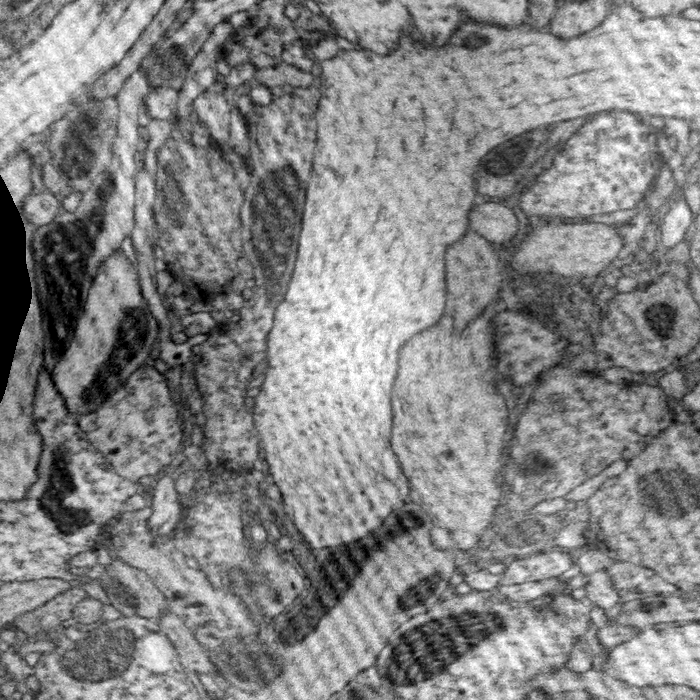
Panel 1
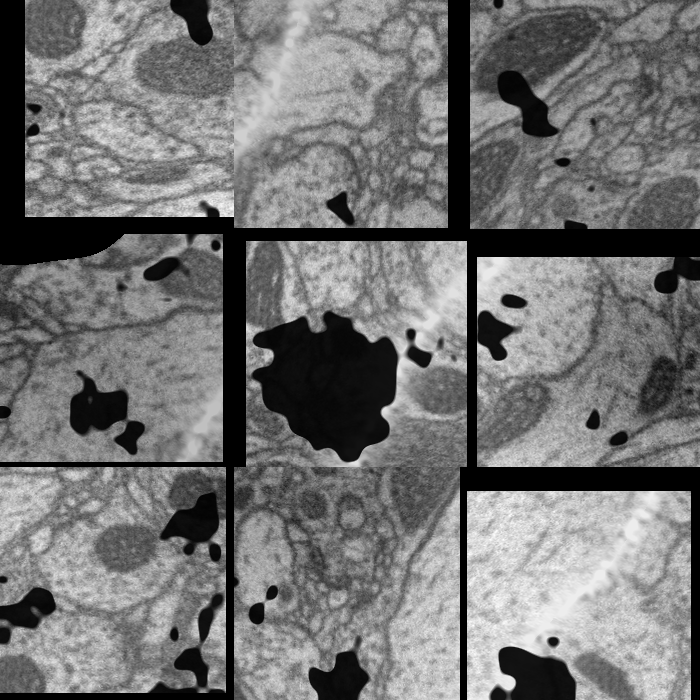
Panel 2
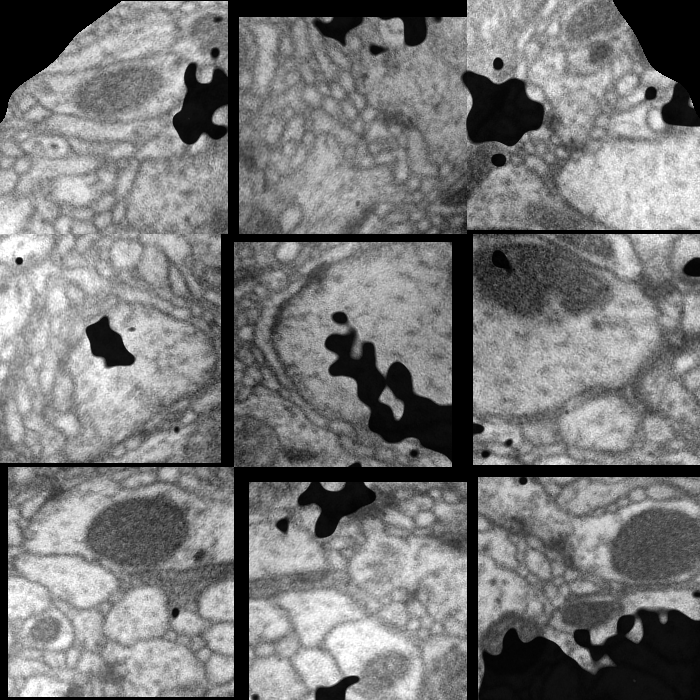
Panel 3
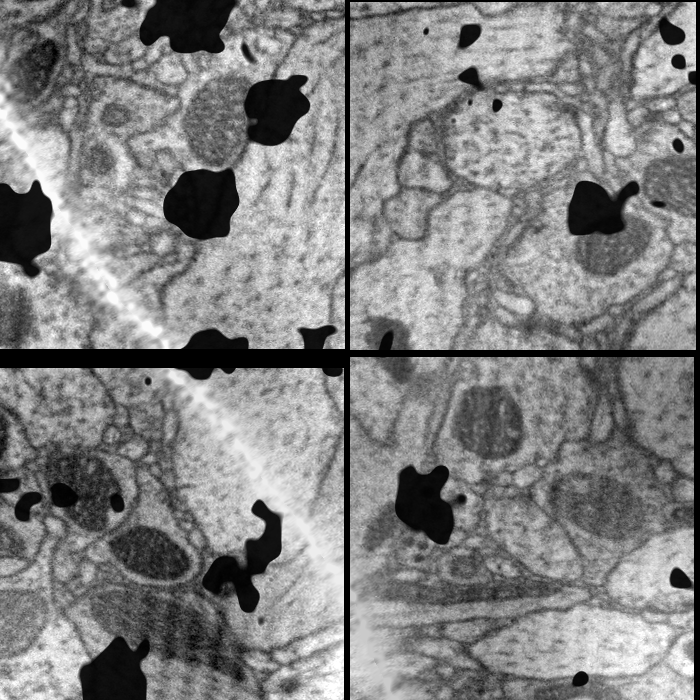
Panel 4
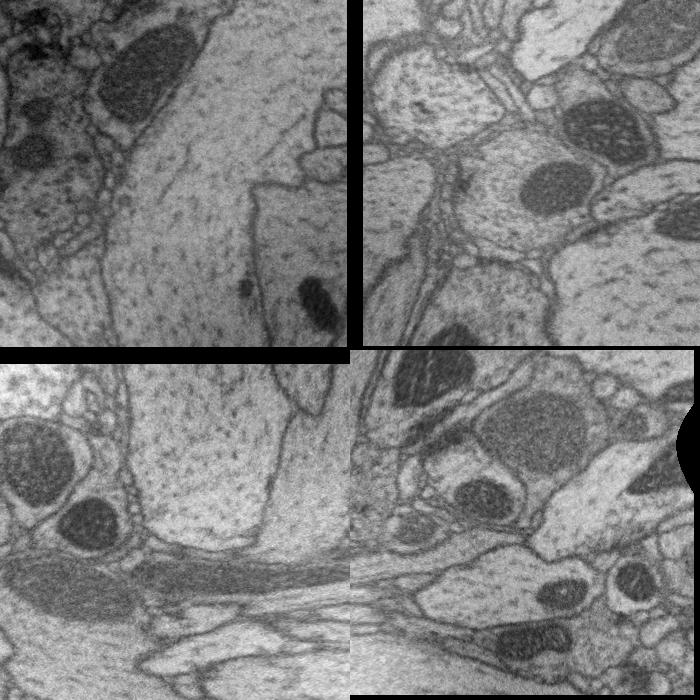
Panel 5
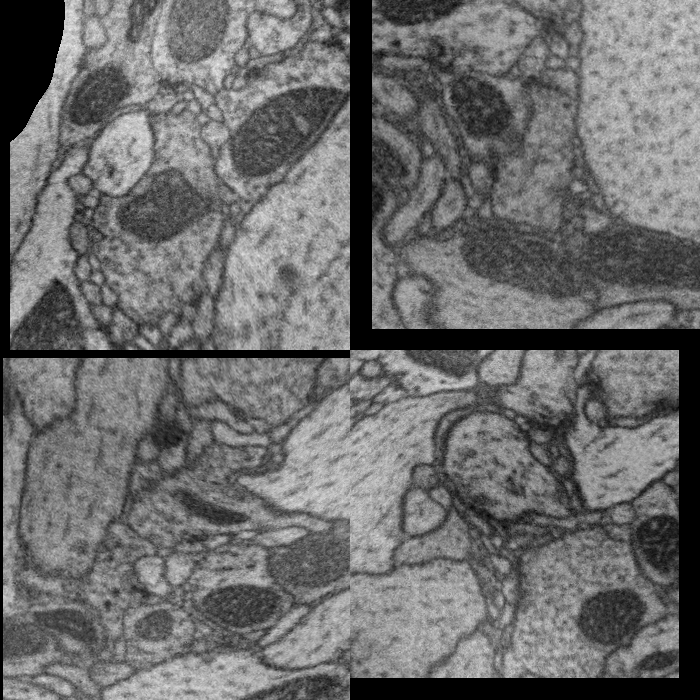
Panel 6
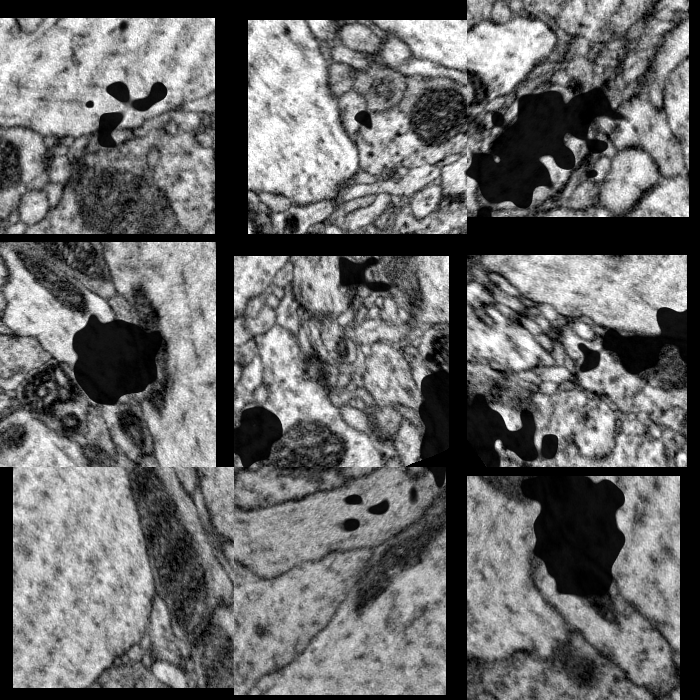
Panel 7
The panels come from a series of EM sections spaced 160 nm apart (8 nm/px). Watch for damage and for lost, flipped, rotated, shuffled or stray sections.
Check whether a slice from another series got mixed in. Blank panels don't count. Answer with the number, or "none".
3

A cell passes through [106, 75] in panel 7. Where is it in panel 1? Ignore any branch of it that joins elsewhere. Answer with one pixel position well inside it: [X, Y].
[389, 191]

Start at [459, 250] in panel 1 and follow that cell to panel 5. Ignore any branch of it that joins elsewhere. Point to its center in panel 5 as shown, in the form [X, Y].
[325, 163]

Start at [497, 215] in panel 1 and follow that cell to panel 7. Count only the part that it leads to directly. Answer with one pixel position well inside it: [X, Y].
[631, 174]

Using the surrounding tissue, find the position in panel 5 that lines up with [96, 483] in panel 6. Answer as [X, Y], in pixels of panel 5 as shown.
[340, 426]

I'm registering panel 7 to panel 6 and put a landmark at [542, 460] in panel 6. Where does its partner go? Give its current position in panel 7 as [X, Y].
[511, 101]

